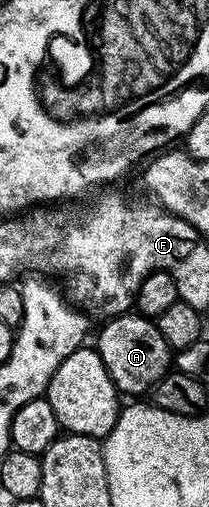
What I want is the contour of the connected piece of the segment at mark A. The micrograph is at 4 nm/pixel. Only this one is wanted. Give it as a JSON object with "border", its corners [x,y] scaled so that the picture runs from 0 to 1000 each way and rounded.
{"border":[[[603,615],[517,629],[488,643],[502,645],[464,659],[455,686],[584,779],[727,771],[756,750],[813,736],[818,692],[799,671],[780,671],[746,633],[651,615]]]}

